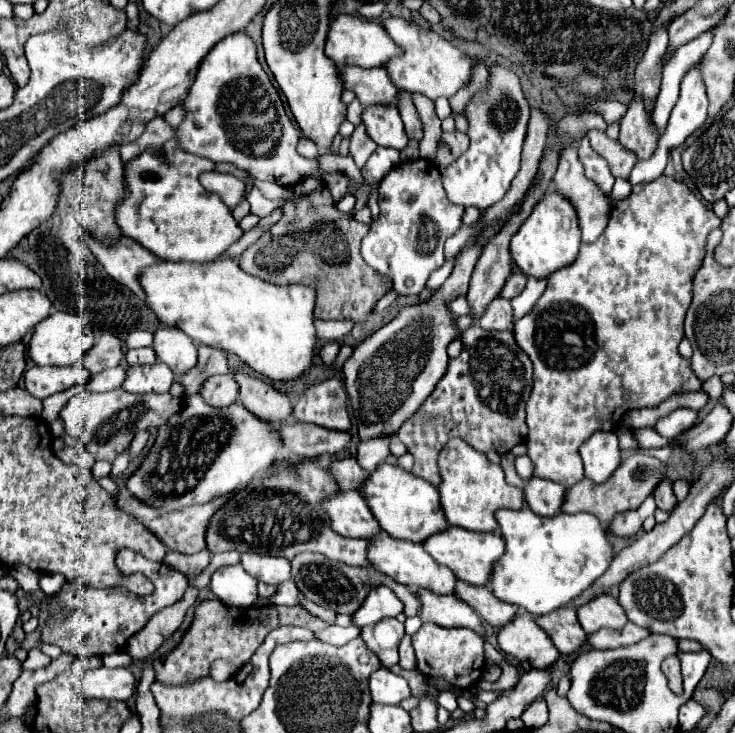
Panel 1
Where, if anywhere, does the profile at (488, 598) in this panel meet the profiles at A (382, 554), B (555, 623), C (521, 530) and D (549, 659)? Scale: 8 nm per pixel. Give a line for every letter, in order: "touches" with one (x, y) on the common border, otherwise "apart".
A: touches (455, 586)
B: apart
C: touches (502, 599)
D: touches (510, 621)

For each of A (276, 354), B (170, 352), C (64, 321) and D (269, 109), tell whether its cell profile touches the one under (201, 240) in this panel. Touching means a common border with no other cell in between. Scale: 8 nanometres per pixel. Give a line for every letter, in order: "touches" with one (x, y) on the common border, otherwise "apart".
A: touches (189, 261)
B: apart
C: apart
D: touches (192, 153)

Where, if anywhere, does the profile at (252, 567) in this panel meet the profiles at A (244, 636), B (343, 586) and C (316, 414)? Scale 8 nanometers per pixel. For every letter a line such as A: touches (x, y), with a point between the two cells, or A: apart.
A: apart
B: touches (291, 569)
C: apart

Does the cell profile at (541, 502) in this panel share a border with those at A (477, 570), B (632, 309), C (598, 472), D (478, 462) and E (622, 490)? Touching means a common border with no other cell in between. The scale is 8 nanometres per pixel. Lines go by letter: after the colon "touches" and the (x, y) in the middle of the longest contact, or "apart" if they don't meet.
A: apart
B: touches (551, 481)
C: apart
D: touches (524, 497)
E: touches (565, 499)

